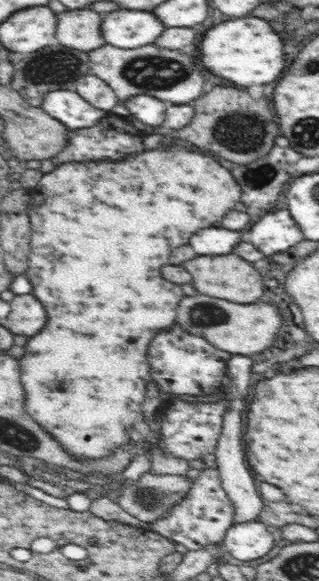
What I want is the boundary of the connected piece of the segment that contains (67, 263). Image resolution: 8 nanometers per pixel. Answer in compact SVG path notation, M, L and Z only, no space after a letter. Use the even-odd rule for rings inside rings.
M174 138L175 143L169 148L156 148L136 152L133 156L126 156L120 165L112 165L112 161L86 161L86 163L63 163L49 173L43 174L34 189L29 188L28 192L34 200L28 215L32 224L31 253L28 259L28 270L26 276L34 287L32 295L44 303L46 313L48 313L48 323L40 334L27 339L24 345L23 357L20 362L20 380L22 380L24 390L27 394L26 412L48 431L48 434L64 446L64 450L70 452L74 458L100 459L110 455L118 446L127 444L130 439L134 439L136 432L133 424L138 419L142 411L142 403L145 400L146 384L151 381L149 365L146 363L146 349L156 331L168 329L170 325L176 323L176 307L180 299L184 297L182 287L166 281L160 273L160 267L168 263L168 253L180 245L186 245L190 237L200 231L200 229L212 226L216 221L222 221L224 215L236 207L236 202L241 201L242 190L232 172L214 159L211 152L189 149L184 146L184 141ZM98 377L124 377L120 383L98 383Z

